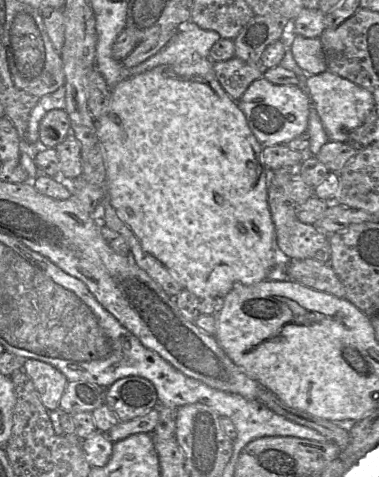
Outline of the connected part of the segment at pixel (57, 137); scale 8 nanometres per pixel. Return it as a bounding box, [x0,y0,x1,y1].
[38,109,71,148]

